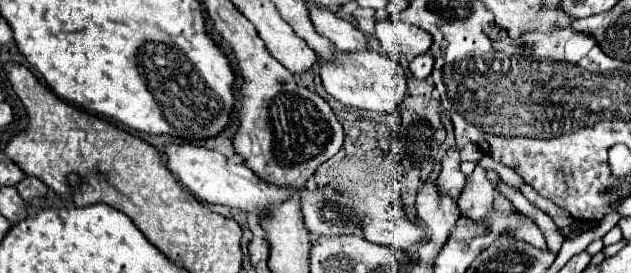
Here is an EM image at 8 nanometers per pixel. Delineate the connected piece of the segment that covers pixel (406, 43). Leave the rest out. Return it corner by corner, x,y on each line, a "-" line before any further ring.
380,20
376,24
376,38
386,54
404,54
406,58
426,54
432,46
432,34
394,20

